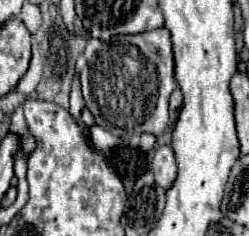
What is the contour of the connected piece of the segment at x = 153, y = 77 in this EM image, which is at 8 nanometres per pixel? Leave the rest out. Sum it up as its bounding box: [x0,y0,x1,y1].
[81,28,177,140]

